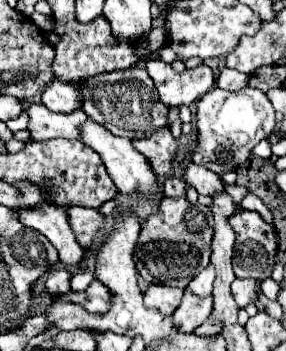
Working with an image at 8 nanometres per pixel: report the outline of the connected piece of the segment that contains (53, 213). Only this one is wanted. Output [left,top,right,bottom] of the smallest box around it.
[18,206,90,270]

